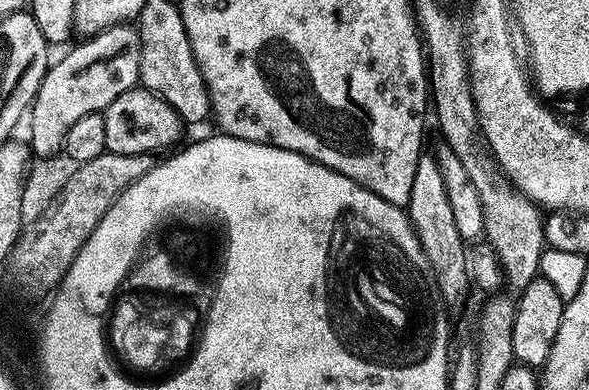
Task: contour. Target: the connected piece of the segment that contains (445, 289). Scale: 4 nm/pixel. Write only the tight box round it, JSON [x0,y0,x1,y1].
[407,153,471,307]

